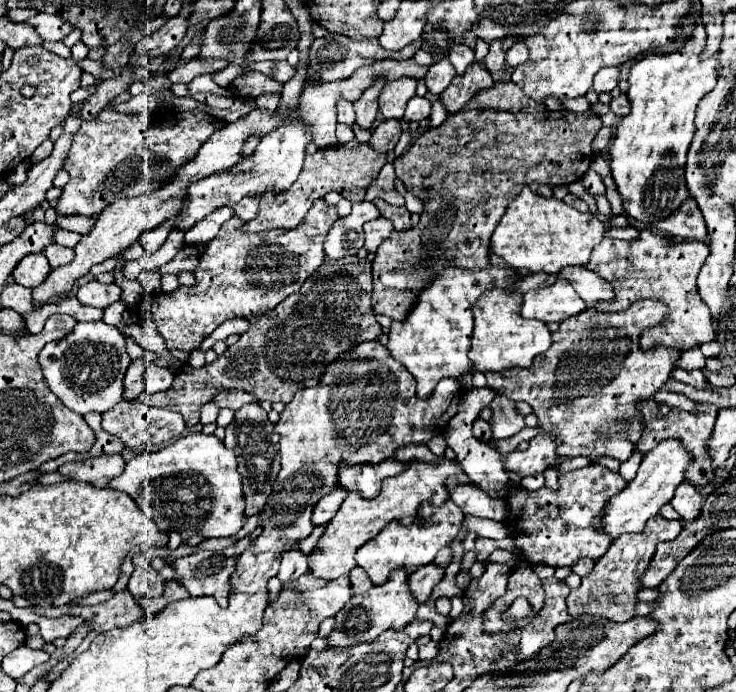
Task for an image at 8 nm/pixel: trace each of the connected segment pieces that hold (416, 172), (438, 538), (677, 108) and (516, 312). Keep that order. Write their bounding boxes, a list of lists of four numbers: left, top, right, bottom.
[[372,109,602,321],[356,499,464,585],[610,17,718,223],[468,289,552,373]]

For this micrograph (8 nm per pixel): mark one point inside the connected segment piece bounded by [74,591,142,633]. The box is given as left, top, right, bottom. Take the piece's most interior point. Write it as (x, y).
(121, 610)

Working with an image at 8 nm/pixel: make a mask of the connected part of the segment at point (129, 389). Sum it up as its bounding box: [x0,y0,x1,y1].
[124,359,148,401]

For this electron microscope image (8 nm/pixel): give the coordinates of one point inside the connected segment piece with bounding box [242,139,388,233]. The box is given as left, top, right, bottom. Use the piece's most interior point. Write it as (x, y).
(348, 169)

